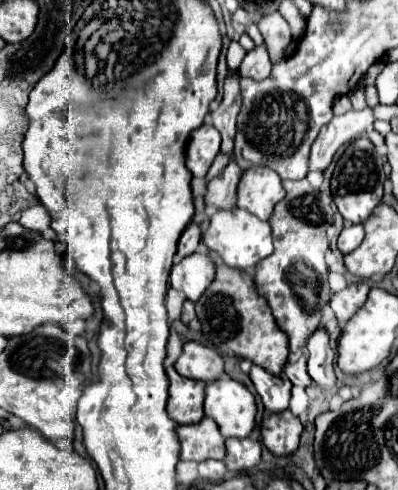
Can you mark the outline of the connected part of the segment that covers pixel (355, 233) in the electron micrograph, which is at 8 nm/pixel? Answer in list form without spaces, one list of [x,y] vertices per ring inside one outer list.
[[[346,224],[338,236],[338,250],[342,254],[350,254],[360,246],[364,240],[364,226],[362,224]]]

